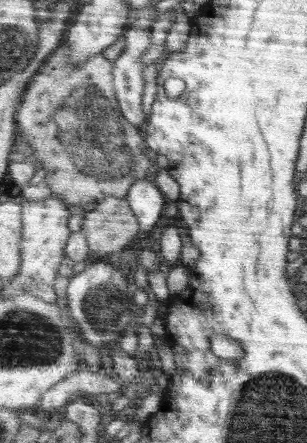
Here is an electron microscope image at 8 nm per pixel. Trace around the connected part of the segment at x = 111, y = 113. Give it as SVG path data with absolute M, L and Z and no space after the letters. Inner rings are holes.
M68 44L60 47L46 62L41 69L41 72L31 82L31 86L28 87L27 94L24 95L23 103L17 114L17 120L20 122L20 132L27 135L31 146L34 148L35 153L33 156L37 156L39 160L44 160L43 168L46 170L47 183L53 188L55 193L62 195L72 205L78 205L84 208L86 212L92 212L99 207L100 203L103 203L109 196L116 196L120 198L127 197L135 186L138 180L144 180L148 178L148 170L150 170L150 160L148 156L144 154L144 150L148 150L149 146L146 146L146 140L142 138L140 131L142 127L133 125L131 121L127 119L121 108L121 102L119 100L119 94L116 92L115 84L115 70L116 61L110 60L103 53L95 56L94 59L86 64L72 64L72 52L68 48Z

